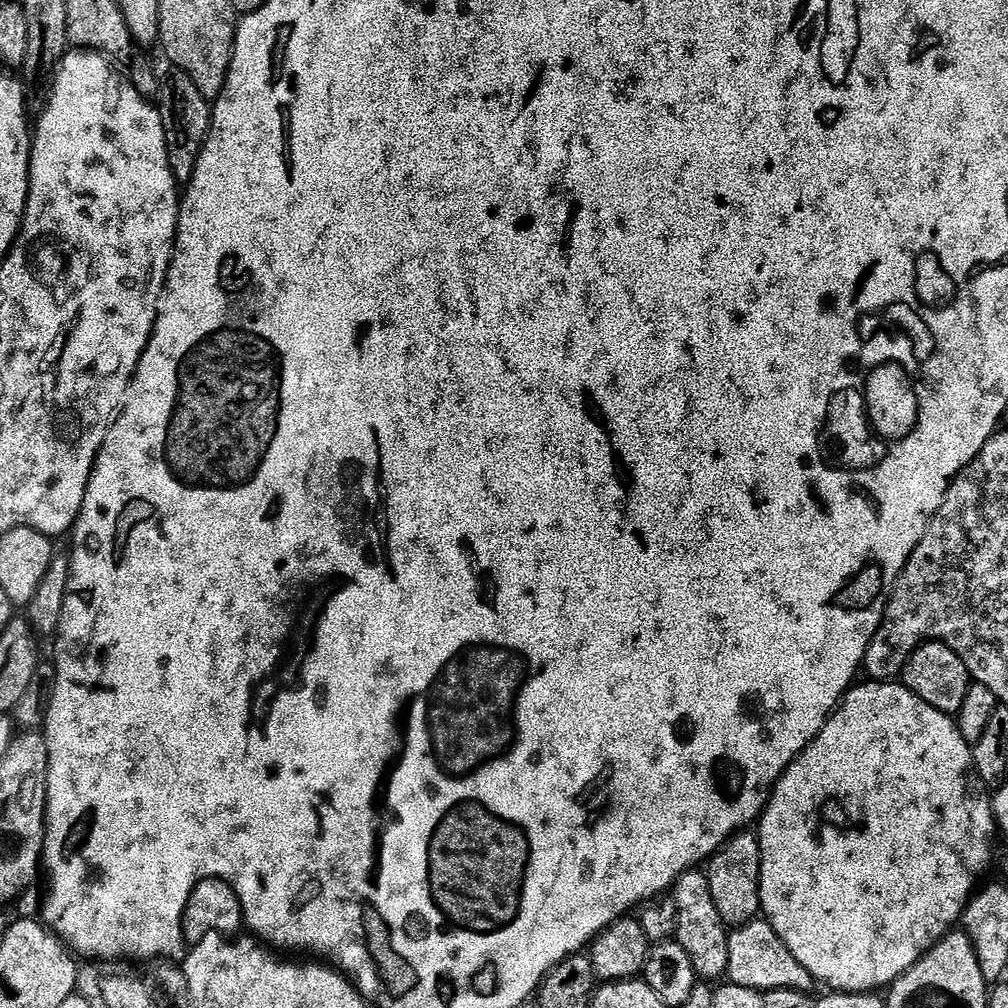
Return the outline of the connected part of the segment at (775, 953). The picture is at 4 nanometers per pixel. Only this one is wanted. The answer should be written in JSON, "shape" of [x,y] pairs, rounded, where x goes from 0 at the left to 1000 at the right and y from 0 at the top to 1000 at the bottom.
{"shape":[[[757,911],[727,920],[722,926],[722,941],[724,954],[720,968],[727,976],[749,980],[755,986],[771,984],[777,980],[798,982],[804,976],[802,963],[792,954],[792,950],[788,950],[788,946],[784,946],[782,939]]]}

